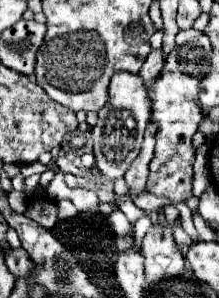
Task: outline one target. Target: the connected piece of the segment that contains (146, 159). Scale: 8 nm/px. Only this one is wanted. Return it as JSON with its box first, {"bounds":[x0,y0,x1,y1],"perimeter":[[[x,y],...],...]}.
{"bounds":[124,121,154,199],"perimeter":[[[150,121],[148,129],[146,129],[144,145],[142,145],[138,159],[130,165],[130,169],[124,175],[124,179],[128,183],[128,195],[126,195],[128,199],[138,197],[144,191],[146,179],[148,179],[148,163],[150,163],[152,155],[154,155],[154,121]]]}

